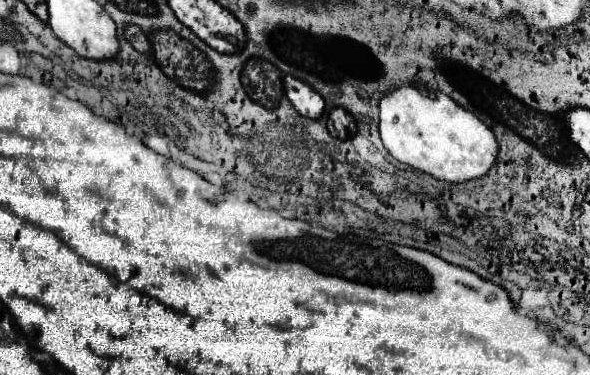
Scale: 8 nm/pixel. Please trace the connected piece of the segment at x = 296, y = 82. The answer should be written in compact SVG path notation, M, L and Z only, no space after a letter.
M285 75L283 77L283 89L287 99L295 105L295 109L311 119L317 119L323 109L325 109L325 101L317 91L311 91L311 87L307 87L307 83L301 83L301 79L295 79L293 75Z

